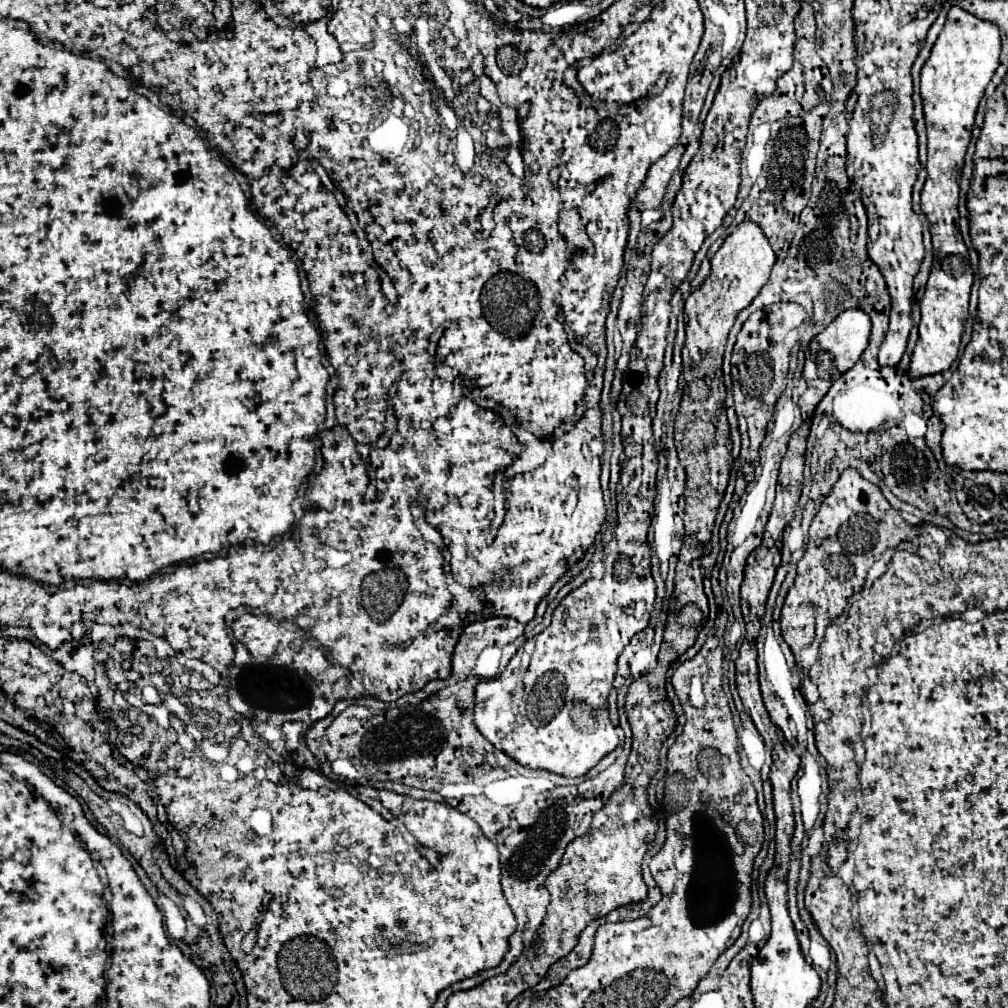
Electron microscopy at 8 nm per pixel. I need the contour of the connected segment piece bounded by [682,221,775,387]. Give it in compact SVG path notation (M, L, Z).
M743 221L713 255L709 277L687 297L684 305L686 339L682 349L683 367L691 367L693 377L705 379L707 387L711 387L711 381L721 383L721 363L727 333L733 327L739 311L743 311L767 283L773 265L775 253L763 229L753 221Z

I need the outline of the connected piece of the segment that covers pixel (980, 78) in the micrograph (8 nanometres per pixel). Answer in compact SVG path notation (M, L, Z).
M953 5L947 13L945 27L933 45L931 57L921 69L921 97L929 139L929 177L921 193L921 211L931 223L929 229L933 237L933 267L925 295L919 303L919 338L911 355L909 377L941 373L953 365L959 353L963 323L967 319L969 293L973 285L967 247L959 235L959 175L963 169L963 159L971 139L971 127L979 101L995 69L999 67L999 53L999 27L991 21L975 17L959 5Z

